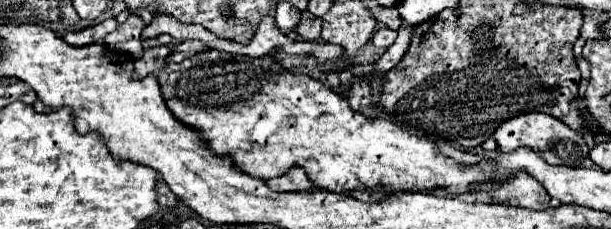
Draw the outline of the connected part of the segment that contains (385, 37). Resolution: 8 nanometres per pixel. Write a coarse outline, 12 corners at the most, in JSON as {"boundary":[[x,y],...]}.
{"boundary":[[380,28],[372,36],[378,48],[388,48],[396,40],[396,30]]}

